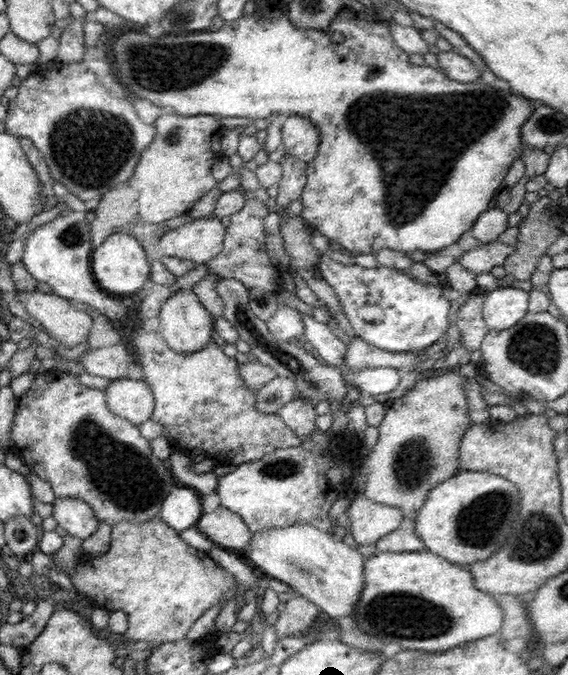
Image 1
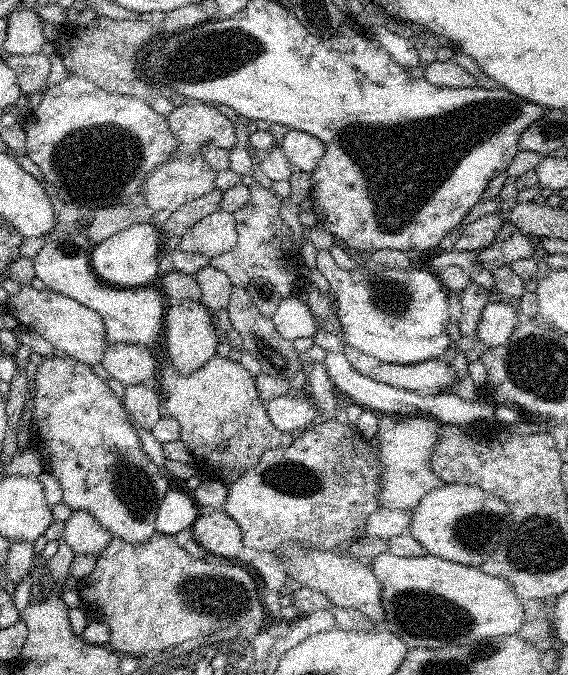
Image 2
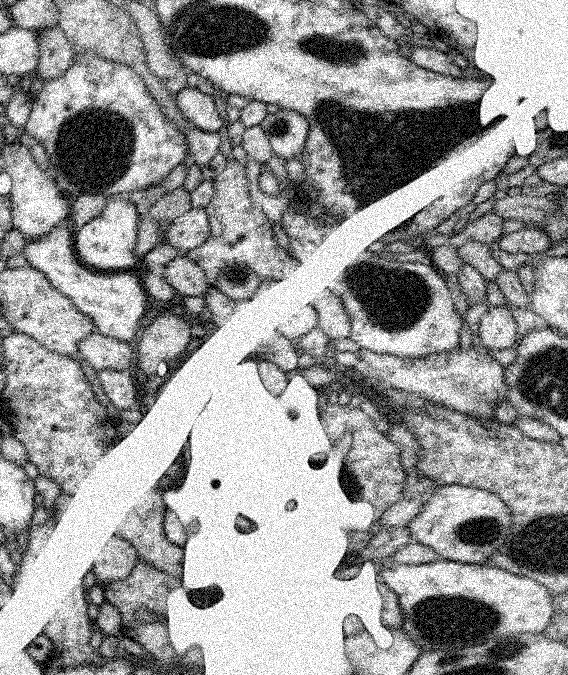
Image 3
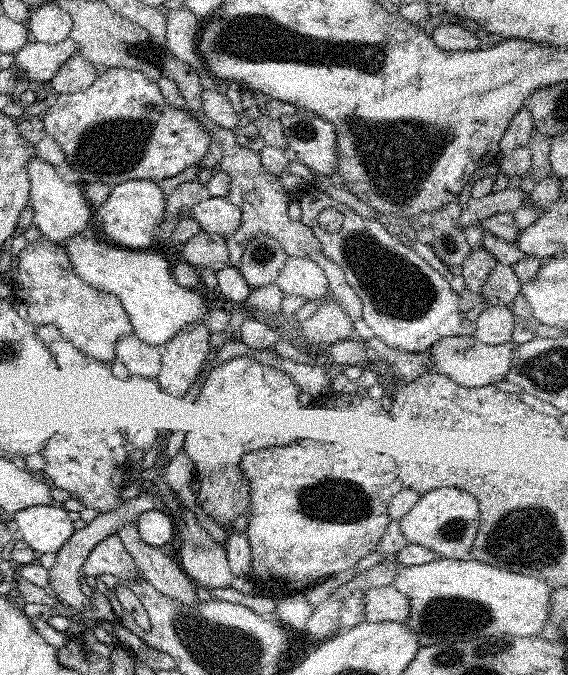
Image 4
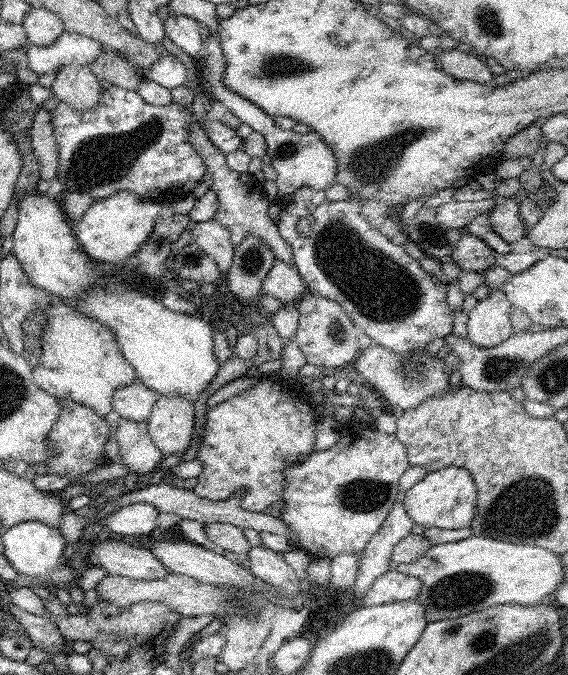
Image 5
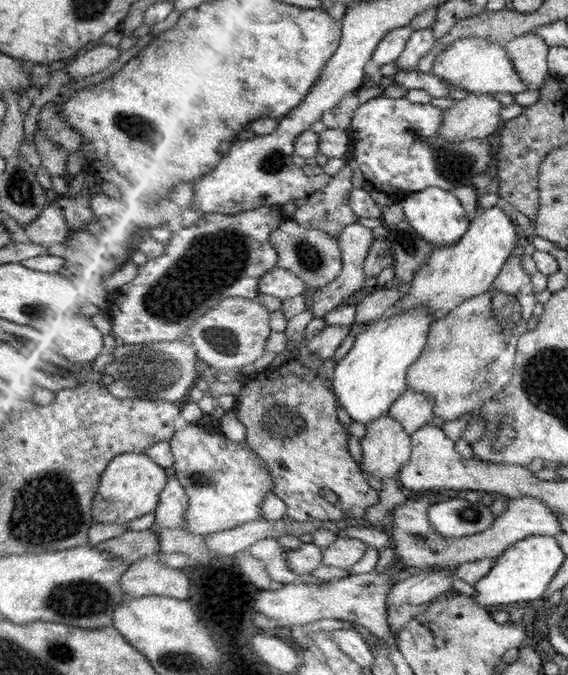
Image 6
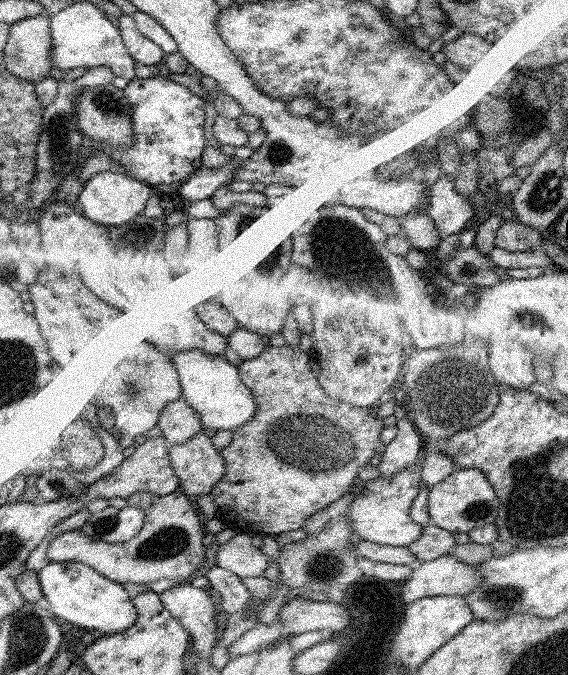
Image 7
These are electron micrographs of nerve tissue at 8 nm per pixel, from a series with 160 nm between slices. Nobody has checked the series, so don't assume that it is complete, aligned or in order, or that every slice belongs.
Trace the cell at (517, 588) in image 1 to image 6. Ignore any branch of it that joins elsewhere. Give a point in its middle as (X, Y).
(48, 469)

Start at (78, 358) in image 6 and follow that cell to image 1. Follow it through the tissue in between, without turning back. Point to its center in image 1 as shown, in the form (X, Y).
(505, 306)

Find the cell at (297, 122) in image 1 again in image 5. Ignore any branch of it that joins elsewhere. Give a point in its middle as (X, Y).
(300, 160)

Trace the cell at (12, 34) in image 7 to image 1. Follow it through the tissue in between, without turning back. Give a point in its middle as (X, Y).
(28, 10)

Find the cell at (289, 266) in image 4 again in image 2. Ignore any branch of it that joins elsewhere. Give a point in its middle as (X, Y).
(293, 319)

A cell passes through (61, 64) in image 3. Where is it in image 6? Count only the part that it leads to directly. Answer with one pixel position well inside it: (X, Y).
(477, 116)

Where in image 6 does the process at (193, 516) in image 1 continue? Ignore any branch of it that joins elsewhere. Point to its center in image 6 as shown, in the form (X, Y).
(457, 517)

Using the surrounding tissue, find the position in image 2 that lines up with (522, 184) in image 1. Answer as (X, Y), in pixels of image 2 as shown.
(511, 187)

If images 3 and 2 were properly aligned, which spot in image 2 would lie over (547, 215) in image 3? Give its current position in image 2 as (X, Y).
(549, 217)

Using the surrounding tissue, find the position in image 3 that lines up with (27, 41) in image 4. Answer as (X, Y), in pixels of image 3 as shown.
(16, 31)

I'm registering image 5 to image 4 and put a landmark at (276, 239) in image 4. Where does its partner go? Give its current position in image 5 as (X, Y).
(264, 255)

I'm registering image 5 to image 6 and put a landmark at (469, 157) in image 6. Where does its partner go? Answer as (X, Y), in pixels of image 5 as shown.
(88, 149)

